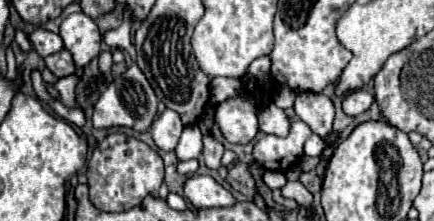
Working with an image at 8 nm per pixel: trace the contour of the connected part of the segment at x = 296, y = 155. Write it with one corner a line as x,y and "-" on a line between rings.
290,120
288,136
266,134
256,140
252,156
266,170
288,172
292,170
304,156
304,142
310,136
310,128
304,126
302,120

